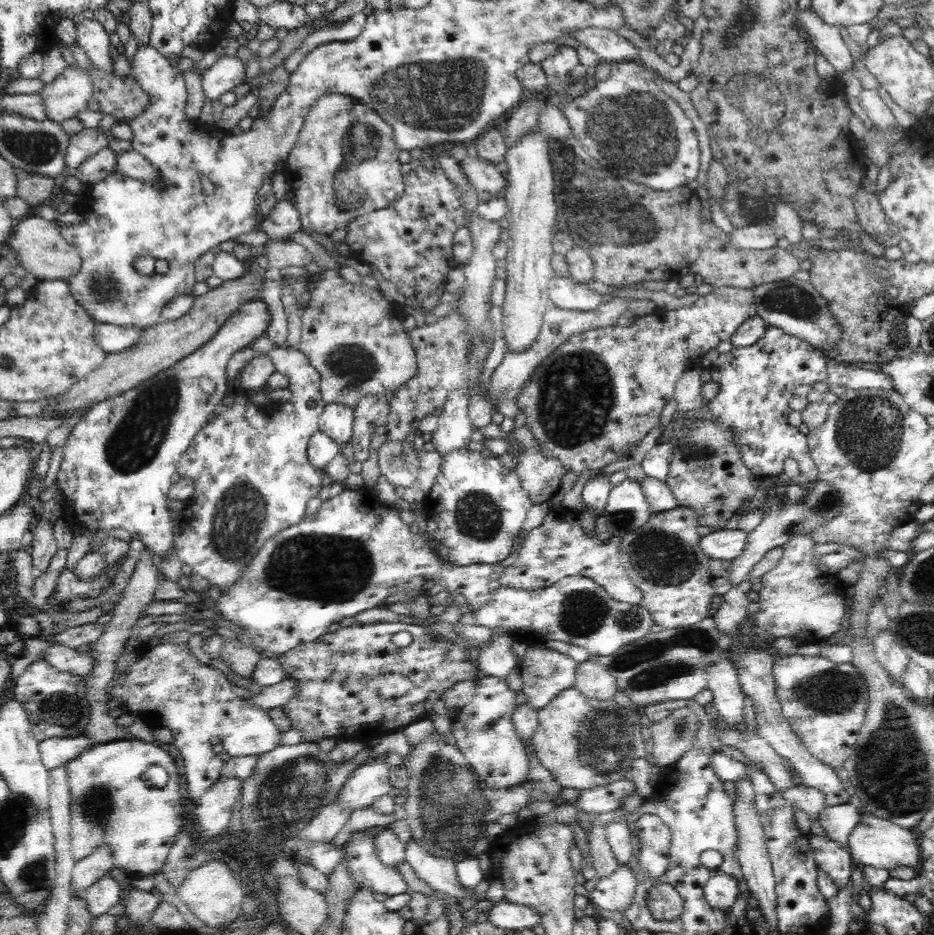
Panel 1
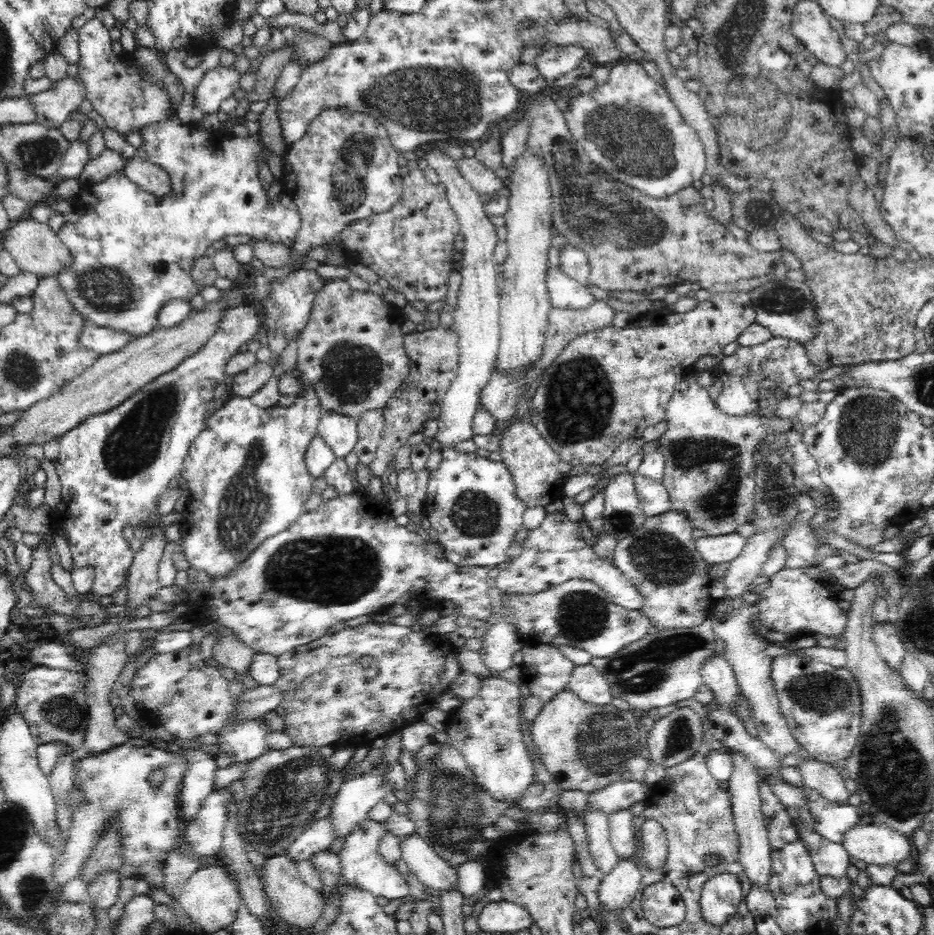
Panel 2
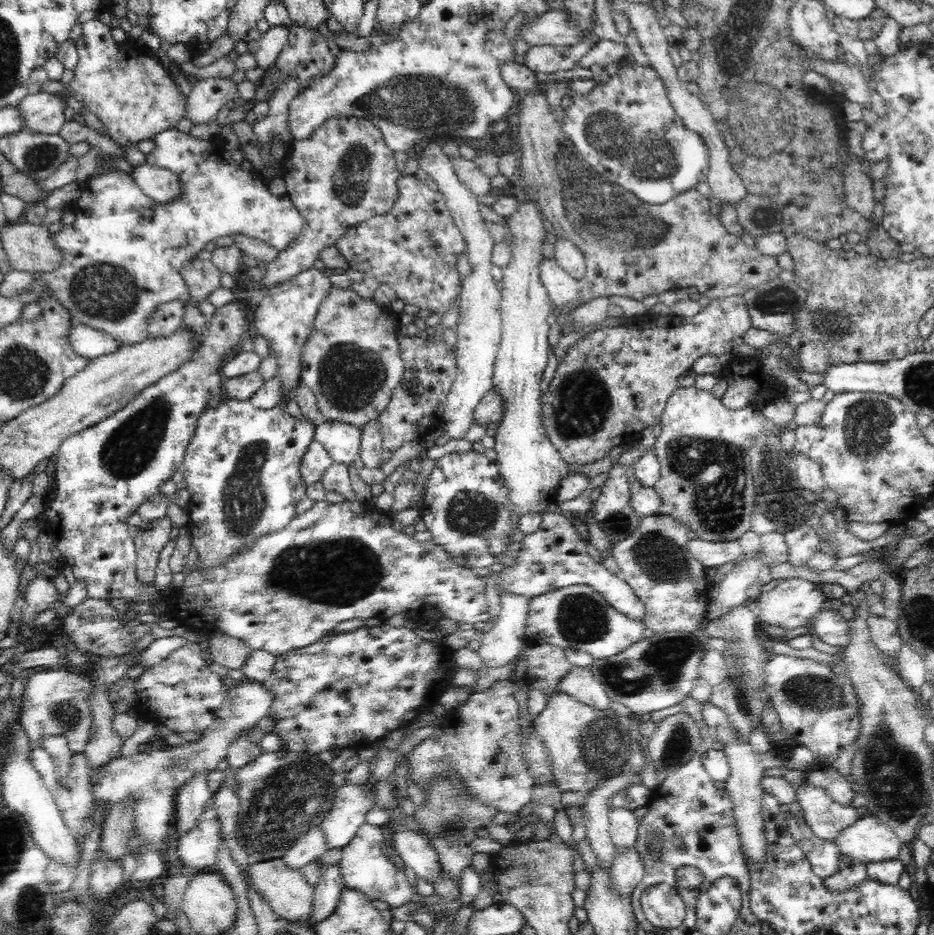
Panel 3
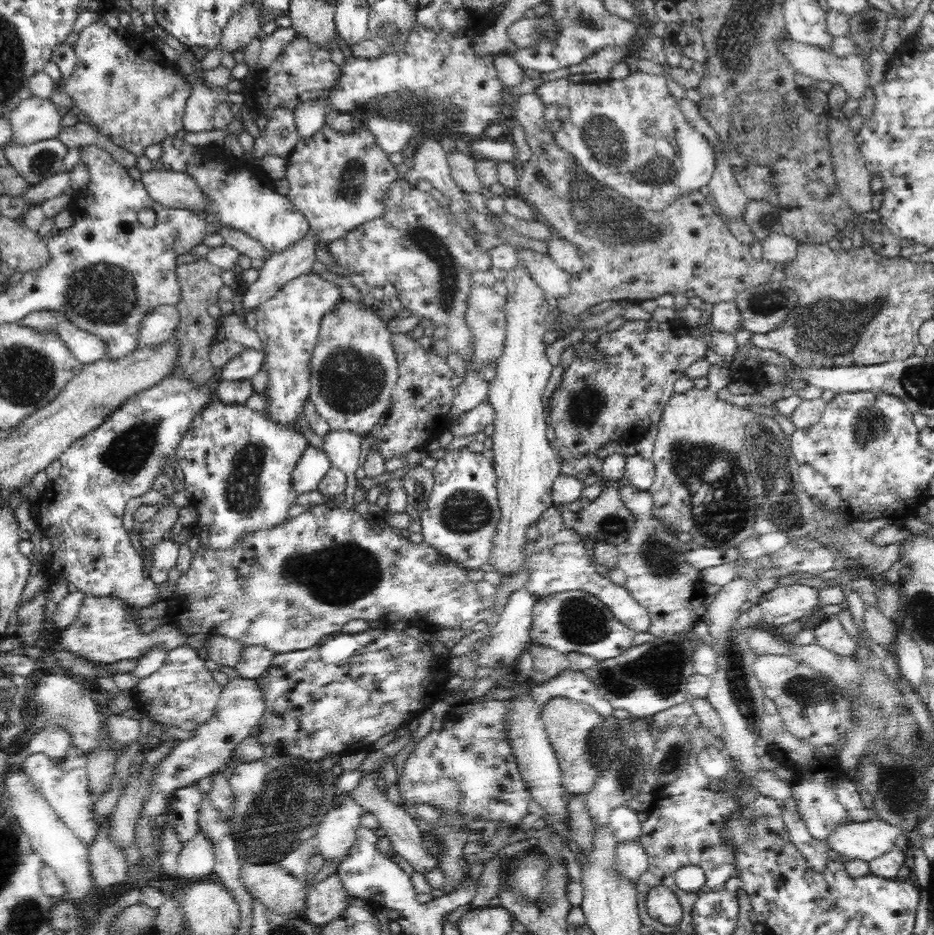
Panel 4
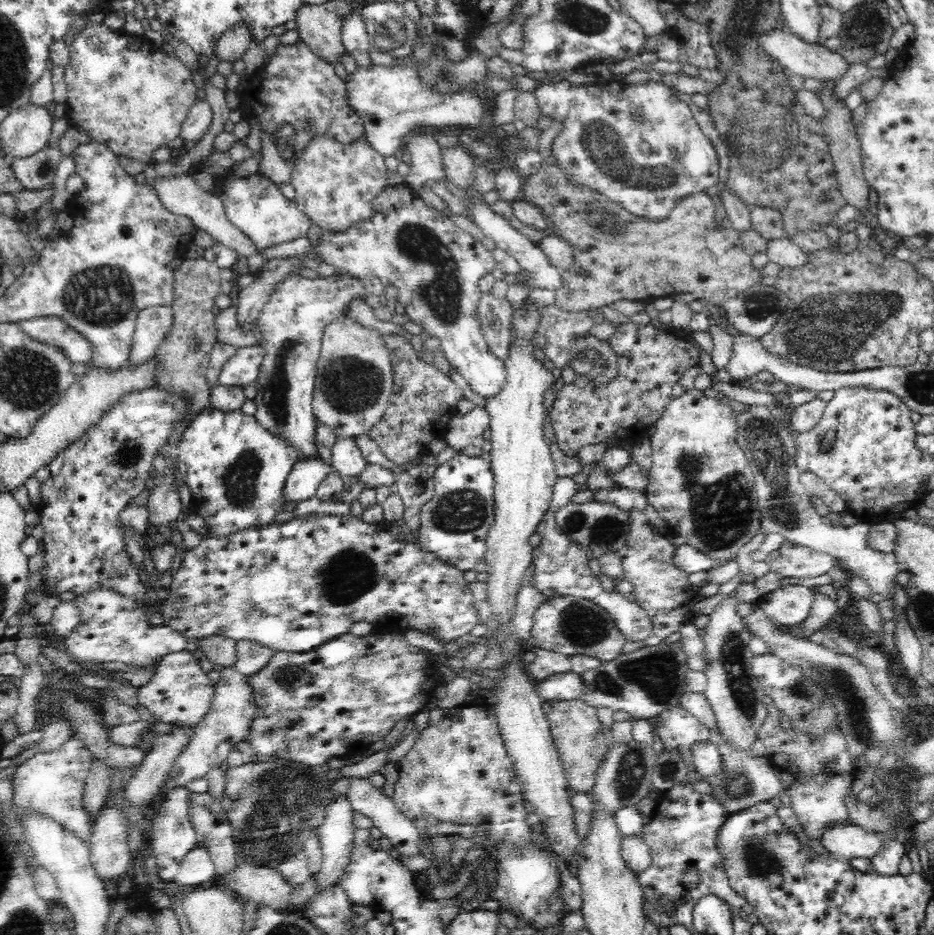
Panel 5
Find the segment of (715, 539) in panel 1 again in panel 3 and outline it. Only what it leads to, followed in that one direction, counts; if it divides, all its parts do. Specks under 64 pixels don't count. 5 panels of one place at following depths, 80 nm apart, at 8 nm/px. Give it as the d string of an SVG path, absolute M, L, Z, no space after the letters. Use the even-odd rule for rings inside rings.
M690 540L687 550L692 558L704 567L719 567L743 556L743 548L739 540L733 543L707 543L704 540Z

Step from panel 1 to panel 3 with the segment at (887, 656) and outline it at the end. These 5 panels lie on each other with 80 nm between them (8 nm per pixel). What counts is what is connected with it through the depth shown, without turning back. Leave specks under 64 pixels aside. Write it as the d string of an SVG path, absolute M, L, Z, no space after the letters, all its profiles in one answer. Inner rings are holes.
M871 614L867 626L871 639L879 651L895 660L903 642L897 631L897 621Z

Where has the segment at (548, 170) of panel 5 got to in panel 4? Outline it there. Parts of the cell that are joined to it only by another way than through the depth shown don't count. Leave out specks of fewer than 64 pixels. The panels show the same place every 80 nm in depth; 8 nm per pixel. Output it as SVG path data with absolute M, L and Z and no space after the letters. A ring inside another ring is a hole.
M524 94L519 96L518 104L516 104L516 113L513 118L513 122L522 125L524 129L524 134L526 137L526 142L528 143L532 155L528 162L522 163L519 166L519 183L517 186L518 192L520 192L520 197L527 203L529 202L536 209L536 212L542 214L544 222L549 226L552 236L571 242L578 252L580 257L582 257L584 268L582 272L576 276L570 276L570 284L567 287L566 296L562 296L560 300L557 300L557 307L561 308L567 314L580 314L595 304L604 303L606 301L624 300L631 302L642 302L644 300L657 299L662 294L678 294L678 292L687 292L688 290L694 290L695 296L699 296L703 301L710 302L710 304L715 305L716 303L734 301L734 298L738 298L741 292L744 292L746 288L754 288L759 284L764 284L770 281L770 276L775 271L774 264L769 260L761 259L758 260L750 253L750 246L744 244L742 241L738 240L729 228L724 224L720 215L716 214L717 208L712 208L710 206L711 202L708 202L709 198L704 197L699 191L690 192L684 196L680 196L677 200L674 200L674 204L663 211L646 211L638 210L635 208L635 204L631 203L625 196L621 195L616 190L609 188L608 186L603 186L596 180L592 180L590 175L578 168L578 163L574 162L574 156L566 154L566 151L562 151L556 141L551 141L551 138L546 138L543 130L545 129L545 119L544 111L545 105L543 101L535 94Z

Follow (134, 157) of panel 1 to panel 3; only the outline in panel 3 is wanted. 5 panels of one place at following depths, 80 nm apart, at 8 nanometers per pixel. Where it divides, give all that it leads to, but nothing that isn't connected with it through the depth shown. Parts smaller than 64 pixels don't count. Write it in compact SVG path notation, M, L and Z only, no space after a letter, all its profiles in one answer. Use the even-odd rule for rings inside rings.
M140 163L133 166L130 175L144 194L158 204L178 200L182 194L179 176L165 168Z

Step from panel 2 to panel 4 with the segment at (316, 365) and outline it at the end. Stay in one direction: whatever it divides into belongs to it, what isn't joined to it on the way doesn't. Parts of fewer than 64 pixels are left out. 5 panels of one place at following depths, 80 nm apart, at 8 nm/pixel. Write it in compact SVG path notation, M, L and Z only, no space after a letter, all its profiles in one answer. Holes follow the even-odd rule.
M342 297L336 307L321 320L318 341L310 361L309 398L314 401L318 414L326 420L329 428L335 431L352 431L363 437L370 433L379 422L390 404L390 397L396 388L398 376L398 357L392 347L393 334L384 321L371 307Z

